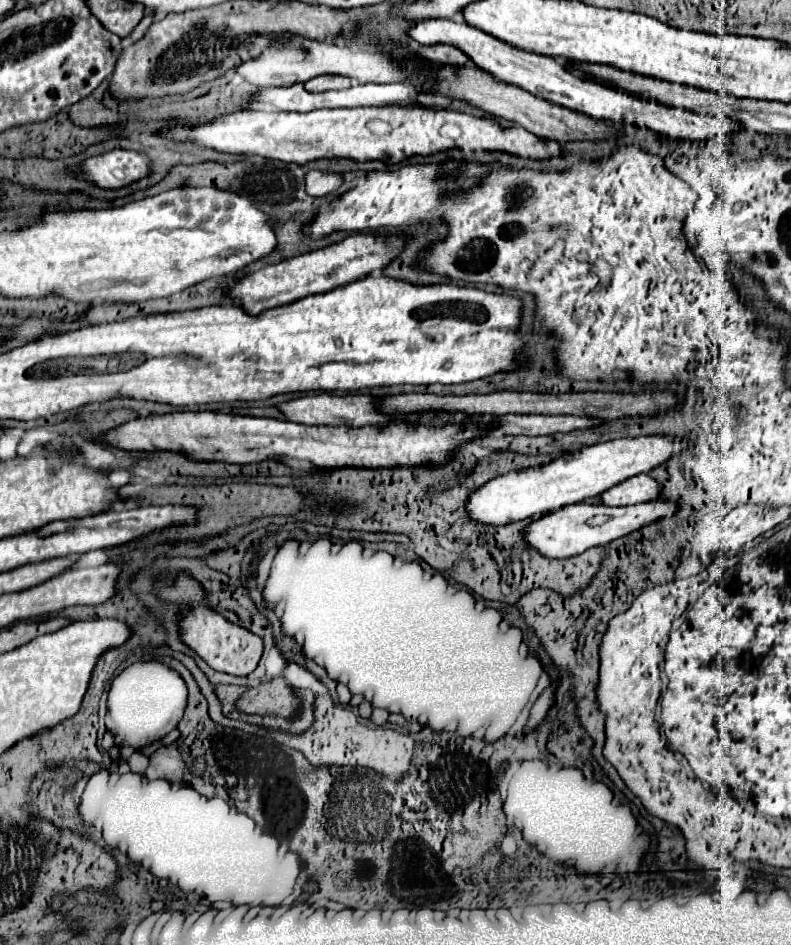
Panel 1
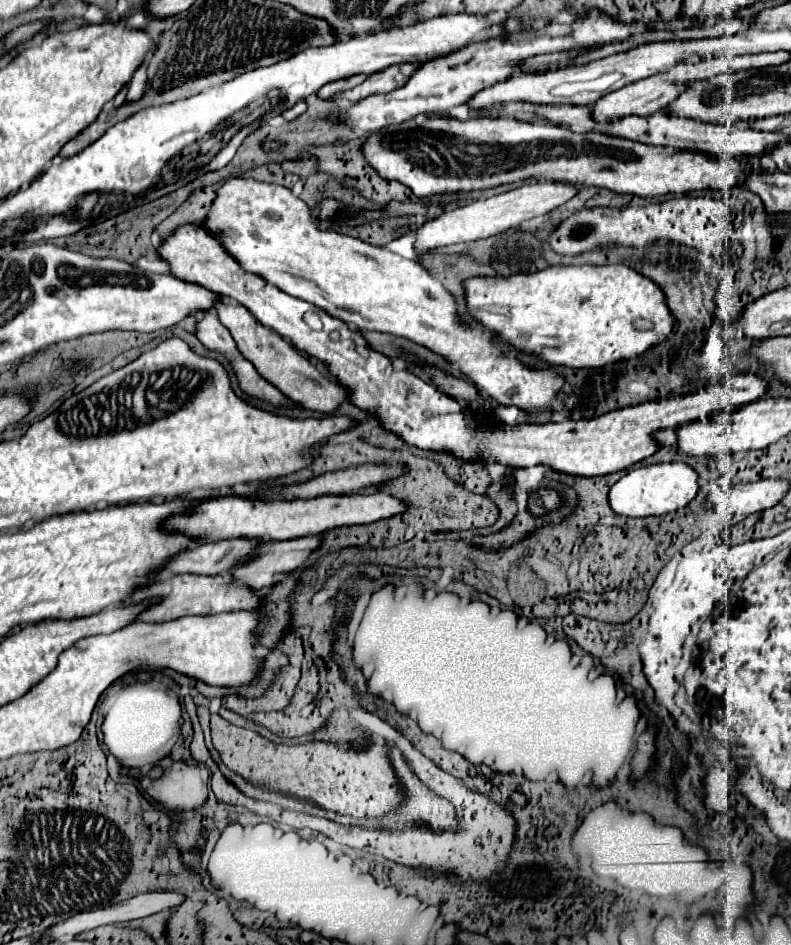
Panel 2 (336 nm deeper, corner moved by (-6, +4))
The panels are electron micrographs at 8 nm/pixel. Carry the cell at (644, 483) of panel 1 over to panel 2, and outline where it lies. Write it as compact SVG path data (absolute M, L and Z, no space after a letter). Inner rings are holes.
M671 461L671 463L657 463L657 465L647 465L629 471L623 475L609 493L609 503L615 513L625 515L625 517L649 517L649 515L667 515L677 509L687 507L697 491L697 471L683 463L683 461Z

